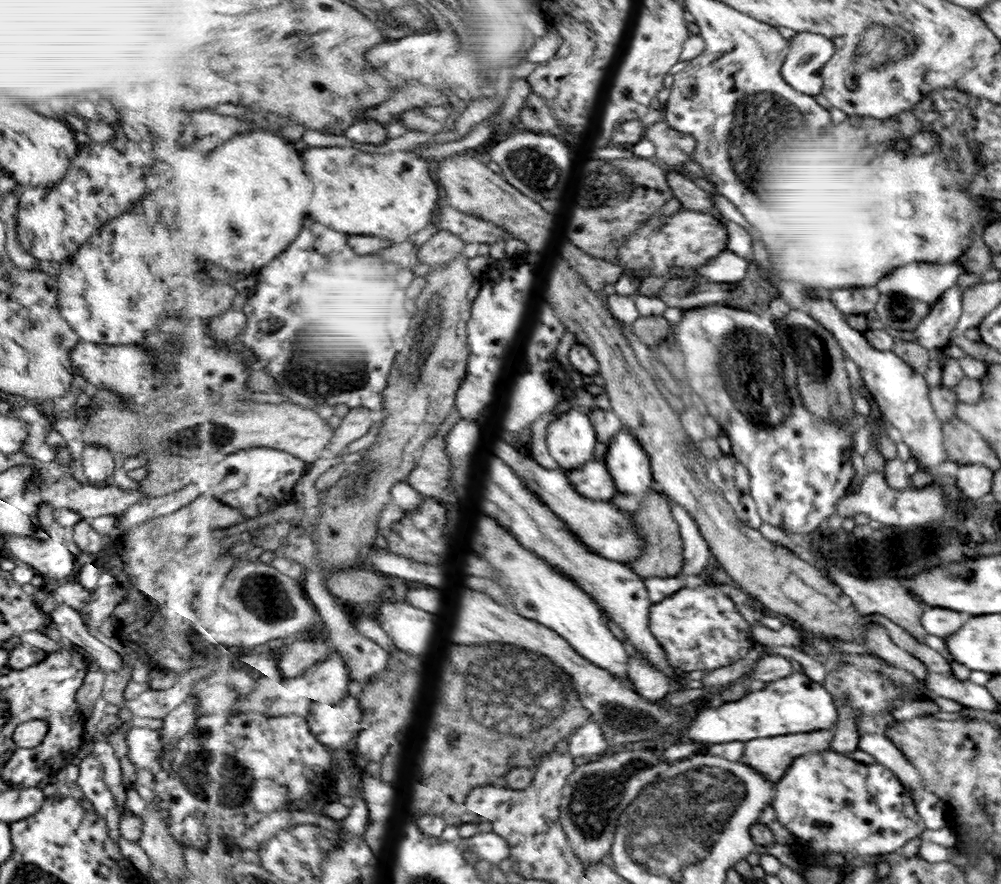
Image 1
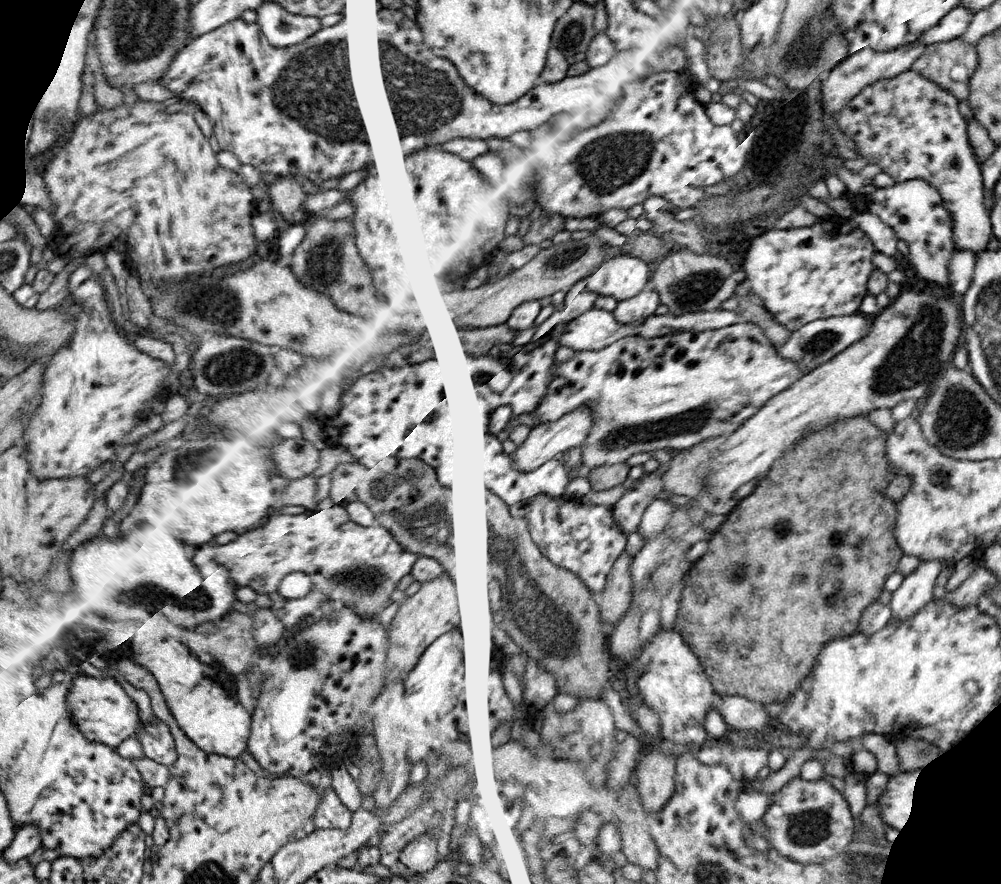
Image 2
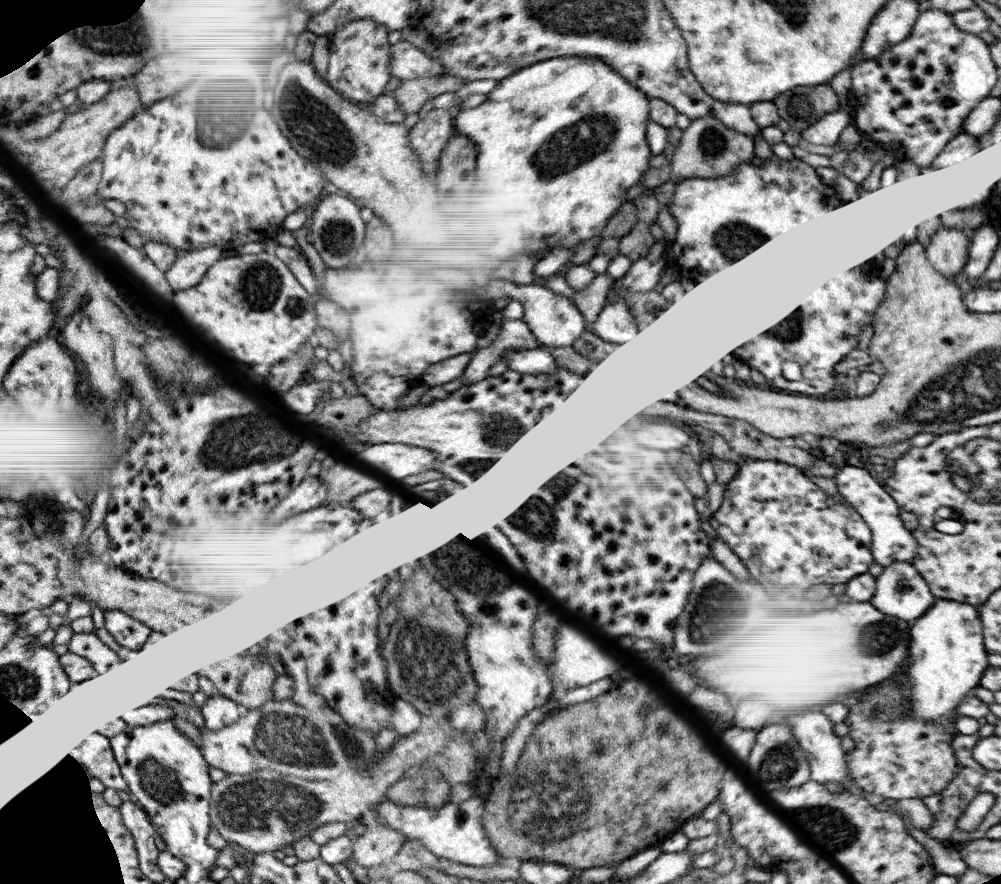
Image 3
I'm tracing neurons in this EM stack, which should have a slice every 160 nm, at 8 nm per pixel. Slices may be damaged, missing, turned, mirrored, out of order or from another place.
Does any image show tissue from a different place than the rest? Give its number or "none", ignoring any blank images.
none

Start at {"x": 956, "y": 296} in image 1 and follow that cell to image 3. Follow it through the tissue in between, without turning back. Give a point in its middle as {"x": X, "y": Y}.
{"x": 893, "y": 25}

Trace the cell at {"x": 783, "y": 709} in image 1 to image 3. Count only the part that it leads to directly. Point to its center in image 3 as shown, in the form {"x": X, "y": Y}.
{"x": 895, "y": 543}

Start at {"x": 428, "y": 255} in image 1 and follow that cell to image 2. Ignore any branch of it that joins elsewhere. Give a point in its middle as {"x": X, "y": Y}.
{"x": 296, "y": 457}

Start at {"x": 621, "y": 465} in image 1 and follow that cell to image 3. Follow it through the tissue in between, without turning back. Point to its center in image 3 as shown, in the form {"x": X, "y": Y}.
{"x": 617, "y": 323}

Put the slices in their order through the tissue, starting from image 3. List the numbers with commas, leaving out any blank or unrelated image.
3, 2, 1

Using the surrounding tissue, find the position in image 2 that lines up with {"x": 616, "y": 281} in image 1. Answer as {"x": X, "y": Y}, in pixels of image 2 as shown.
{"x": 463, "y": 268}

